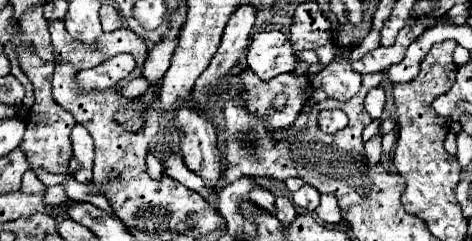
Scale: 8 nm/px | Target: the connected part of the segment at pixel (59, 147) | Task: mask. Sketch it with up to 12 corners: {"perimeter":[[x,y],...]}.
{"perimeter":[[18,47],[36,101],[20,143],[30,169],[66,173],[72,113],[52,97],[56,63]]}

